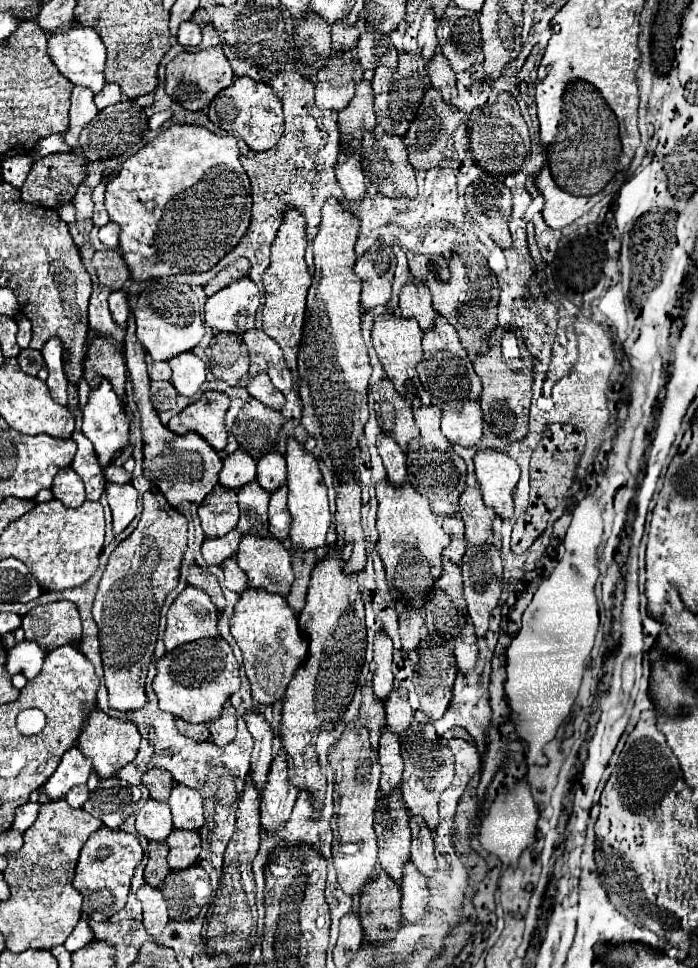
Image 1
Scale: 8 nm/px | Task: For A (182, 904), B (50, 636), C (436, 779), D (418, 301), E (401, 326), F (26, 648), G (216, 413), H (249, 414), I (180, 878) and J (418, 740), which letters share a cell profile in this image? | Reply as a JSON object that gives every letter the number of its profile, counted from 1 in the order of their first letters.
{"A":1,"B":2,"C":3,"D":4,"E":5,"F":6,"G":7,"H":8,"I":1,"J":3}

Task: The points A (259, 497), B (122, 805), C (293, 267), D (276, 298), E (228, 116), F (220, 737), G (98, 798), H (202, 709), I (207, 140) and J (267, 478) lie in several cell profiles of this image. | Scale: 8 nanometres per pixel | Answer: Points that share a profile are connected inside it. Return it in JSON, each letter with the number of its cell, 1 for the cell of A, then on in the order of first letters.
{"A":1,"B":2,"C":3,"D":3,"E":4,"F":5,"G":2,"H":6,"I":7,"J":8}

